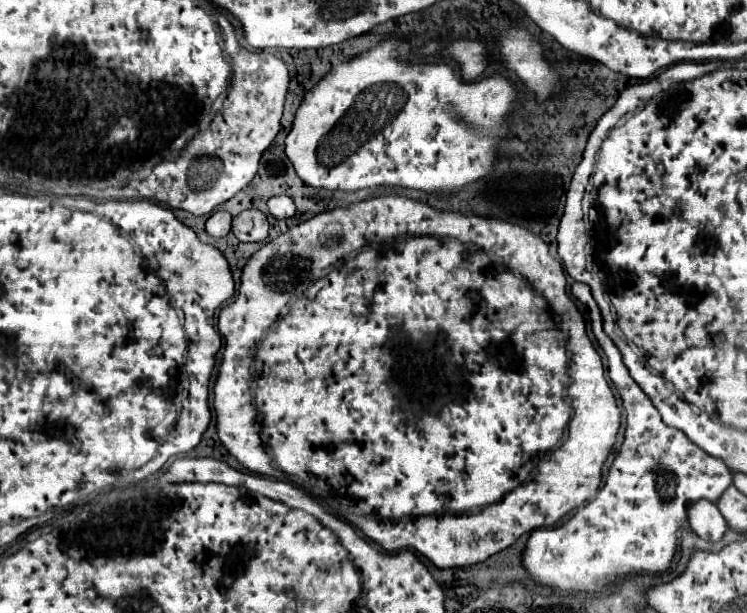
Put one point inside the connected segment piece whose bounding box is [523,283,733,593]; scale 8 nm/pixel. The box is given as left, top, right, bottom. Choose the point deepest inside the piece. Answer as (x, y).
(631, 526)

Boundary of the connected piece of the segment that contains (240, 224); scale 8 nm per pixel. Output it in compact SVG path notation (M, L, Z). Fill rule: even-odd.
M247 209L233 219L233 233L239 241L245 243L265 241L267 231L269 231L267 217L259 209Z

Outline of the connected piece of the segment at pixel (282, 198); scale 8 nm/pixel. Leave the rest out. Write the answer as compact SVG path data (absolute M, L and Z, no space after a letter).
M275 195L267 201L267 207L269 207L269 213L275 217L275 219L289 219L295 215L295 205L293 205L293 199L287 197L287 195Z

